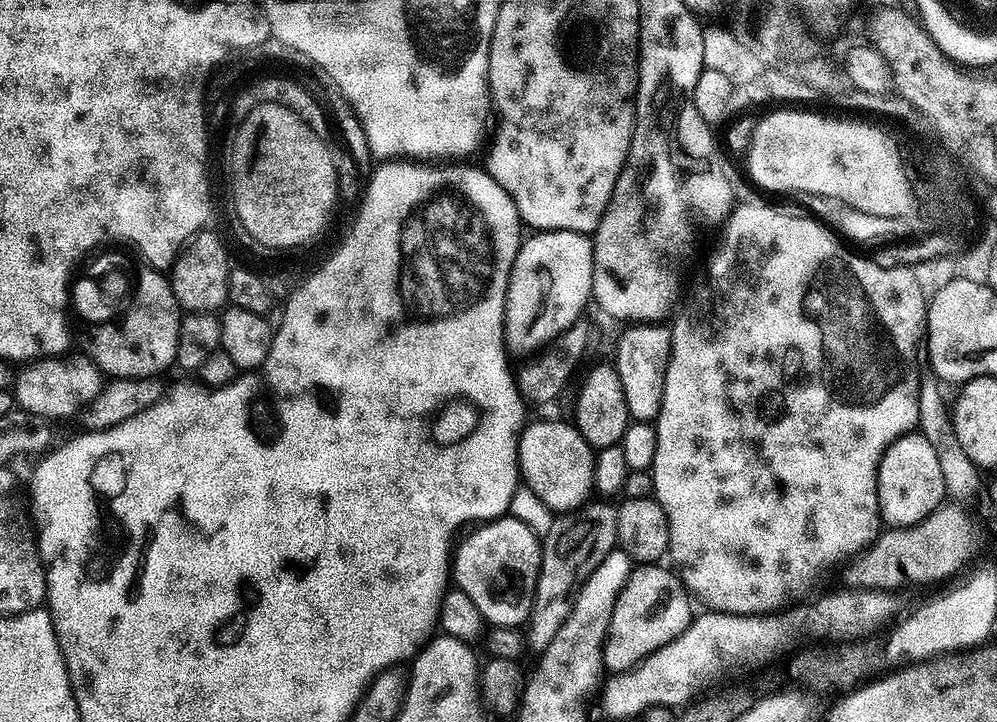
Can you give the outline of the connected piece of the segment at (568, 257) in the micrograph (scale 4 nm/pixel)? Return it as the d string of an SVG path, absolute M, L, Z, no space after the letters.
M545 232L532 234L521 243L510 270L510 282L504 307L504 342L514 353L530 352L534 348L548 346L562 335L576 320L581 319L584 307L592 300L592 240L583 232Z

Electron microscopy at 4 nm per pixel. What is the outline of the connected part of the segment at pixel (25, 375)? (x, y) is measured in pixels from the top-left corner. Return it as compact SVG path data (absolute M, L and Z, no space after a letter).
M87 355L44 357L33 361L14 382L14 400L21 411L44 419L58 420L83 413L106 387L106 376Z

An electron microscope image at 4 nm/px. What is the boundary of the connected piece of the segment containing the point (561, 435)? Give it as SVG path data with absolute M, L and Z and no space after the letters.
M536 420L525 423L518 445L518 472L523 483L553 513L570 512L593 495L594 449L582 438L575 423L564 420Z

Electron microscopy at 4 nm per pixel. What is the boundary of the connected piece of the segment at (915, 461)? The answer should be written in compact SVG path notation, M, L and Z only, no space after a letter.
M919 431L907 432L899 436L882 454L878 474L876 475L876 501L880 503L880 518L885 525L894 528L905 528L911 524L922 522L935 508L945 503L946 491L942 478L942 468L938 466L938 456L934 446Z

